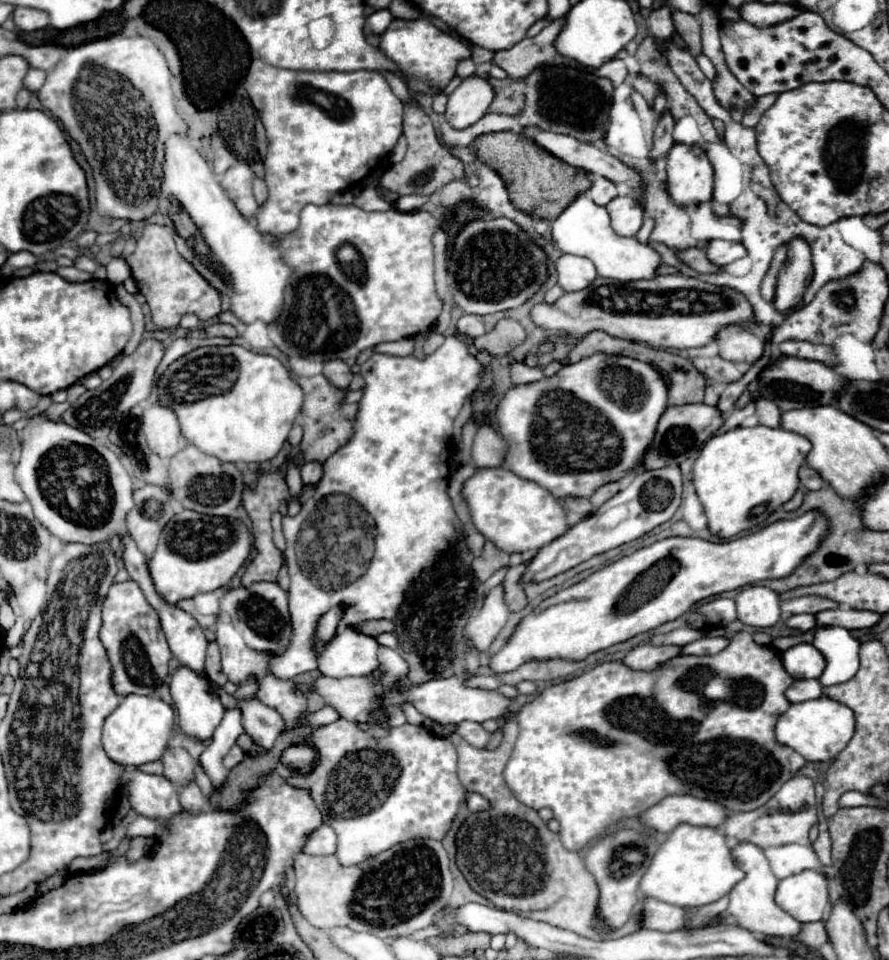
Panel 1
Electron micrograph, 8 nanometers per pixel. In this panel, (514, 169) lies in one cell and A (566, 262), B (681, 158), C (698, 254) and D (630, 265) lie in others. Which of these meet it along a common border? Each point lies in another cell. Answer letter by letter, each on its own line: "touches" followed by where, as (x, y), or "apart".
A: apart
B: apart
C: apart
D: touches (567, 205)

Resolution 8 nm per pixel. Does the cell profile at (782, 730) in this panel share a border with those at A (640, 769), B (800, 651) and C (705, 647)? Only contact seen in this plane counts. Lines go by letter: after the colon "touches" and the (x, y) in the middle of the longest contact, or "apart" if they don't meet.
A: touches (783, 743)
B: apart
C: apart

